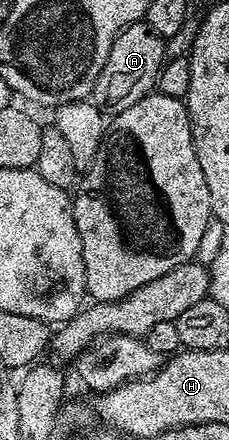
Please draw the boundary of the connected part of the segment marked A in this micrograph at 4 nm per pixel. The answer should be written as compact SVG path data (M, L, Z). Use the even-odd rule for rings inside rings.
M131 24L126 26L114 38L114 46L110 46L110 54L106 58L106 66L98 74L98 78L92 87L91 103L100 107L105 114L115 114L122 110L130 110L134 102L138 102L143 96L149 95L157 87L160 69L166 63L164 54L165 41L154 30L150 30L147 24Z

